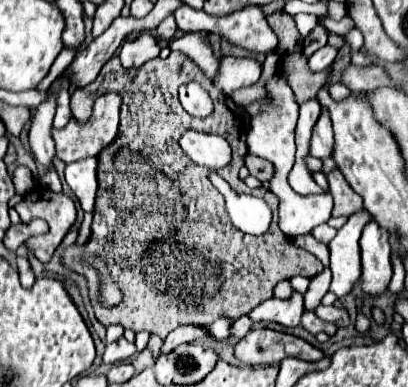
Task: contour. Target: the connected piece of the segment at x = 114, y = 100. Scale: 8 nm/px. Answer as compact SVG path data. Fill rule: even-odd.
M117 93L101 95L93 109L93 117L89 123L85 123L85 127L71 119L65 129L57 129L57 157L65 163L97 157L99 151L107 147L117 135L119 111L121 97Z

